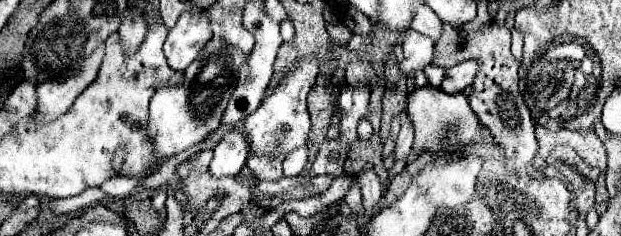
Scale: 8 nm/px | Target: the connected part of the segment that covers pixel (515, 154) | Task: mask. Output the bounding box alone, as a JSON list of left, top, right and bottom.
[433,23,545,179]

